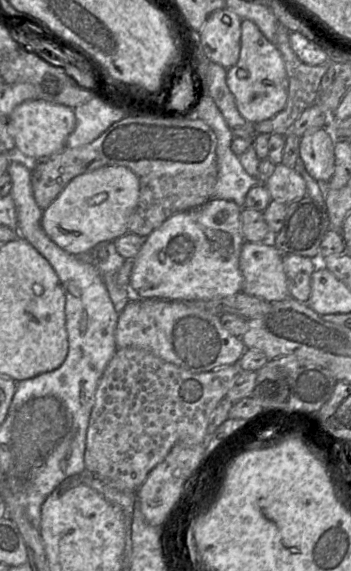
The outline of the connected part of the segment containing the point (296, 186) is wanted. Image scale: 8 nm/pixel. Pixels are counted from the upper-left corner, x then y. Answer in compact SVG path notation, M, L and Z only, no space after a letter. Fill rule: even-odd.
M278 164L271 177L265 182L272 200L289 204L306 196L306 183L303 177L292 168Z

